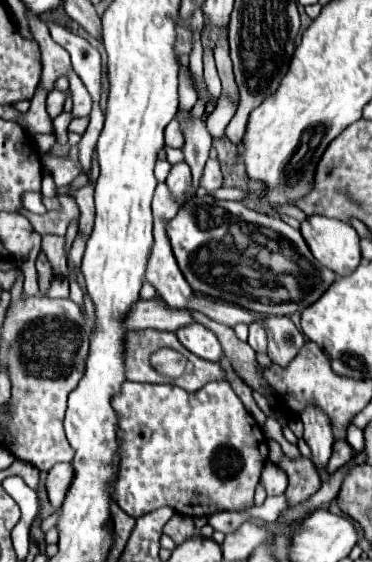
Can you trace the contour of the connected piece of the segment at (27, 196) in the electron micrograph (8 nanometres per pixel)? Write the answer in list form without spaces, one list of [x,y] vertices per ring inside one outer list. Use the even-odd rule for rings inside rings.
[[[30,191],[30,193],[22,193],[22,205],[32,211],[32,213],[46,213],[46,207],[42,203],[42,193],[36,193],[36,191]]]

